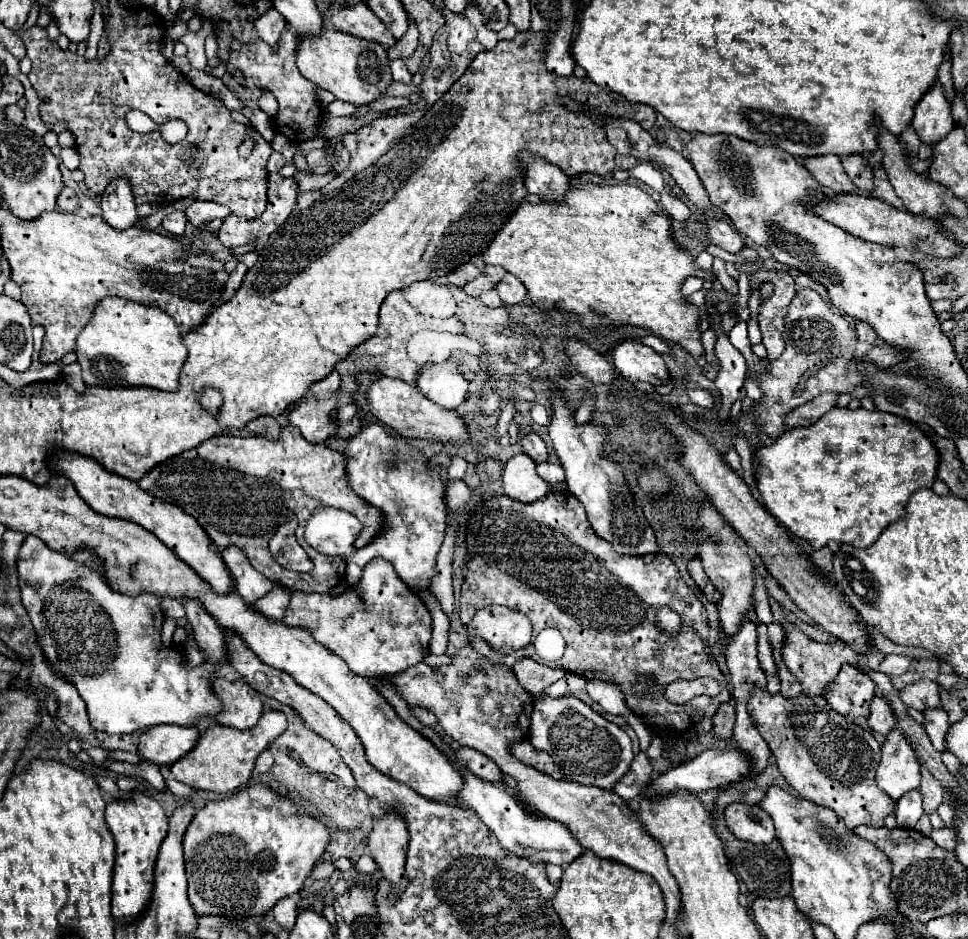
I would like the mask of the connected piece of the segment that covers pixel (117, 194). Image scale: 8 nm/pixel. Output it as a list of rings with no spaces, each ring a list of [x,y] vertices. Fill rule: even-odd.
[[[112,181],[106,195],[102,195],[100,207],[108,225],[118,231],[132,227],[138,221],[134,195],[130,193],[130,185],[126,185],[126,181]]]

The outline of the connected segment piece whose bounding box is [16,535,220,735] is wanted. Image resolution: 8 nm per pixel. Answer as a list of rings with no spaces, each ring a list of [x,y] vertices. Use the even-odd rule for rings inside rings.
[[[28,535],[24,545],[20,547],[20,553],[18,553],[18,561],[16,561],[16,569],[18,569],[18,581],[20,581],[20,591],[22,591],[22,603],[28,611],[28,617],[36,629],[36,635],[38,635],[38,645],[40,649],[44,651],[48,663],[52,663],[54,669],[58,669],[64,677],[68,677],[72,681],[72,685],[78,689],[80,697],[86,701],[86,707],[88,707],[88,717],[90,717],[90,725],[94,731],[104,731],[108,735],[122,735],[122,733],[134,733],[134,731],[140,731],[144,727],[154,727],[154,725],[162,725],[162,723],[174,723],[174,725],[196,725],[200,719],[204,717],[212,717],[220,711],[220,705],[218,705],[218,699],[210,693],[210,673],[206,673],[204,667],[212,667],[208,663],[202,663],[200,667],[190,667],[188,665],[188,659],[186,659],[186,653],[182,653],[180,649],[176,647],[164,647],[162,641],[160,641],[160,631],[162,631],[162,623],[164,623],[164,613],[160,611],[160,597],[154,597],[154,595],[122,595],[118,591],[112,591],[108,581],[104,579],[102,575],[102,565],[100,561],[96,561],[90,553],[76,553],[74,557],[68,557],[64,553],[58,553],[58,551],[52,551],[50,547],[46,547],[38,537],[34,535]],[[78,593],[78,597],[86,597],[86,605],[90,605],[90,609],[64,609],[64,607],[48,607],[48,601],[50,599],[72,599],[72,595]]]

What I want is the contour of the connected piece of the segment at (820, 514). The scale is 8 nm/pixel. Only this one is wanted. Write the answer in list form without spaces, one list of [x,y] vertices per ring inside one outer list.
[[[830,409],[826,415],[822,415],[814,427],[802,427],[802,429],[790,429],[786,431],[784,435],[780,435],[778,441],[774,441],[774,445],[766,447],[766,449],[758,449],[756,455],[754,455],[756,463],[760,467],[768,467],[770,469],[770,475],[760,475],[756,471],[756,479],[758,479],[758,491],[766,503],[766,509],[776,517],[780,519],[788,531],[792,531],[796,537],[802,537],[806,539],[814,549],[822,549],[826,547],[830,541],[836,541],[836,543],[852,543],[854,547],[858,549],[866,549],[870,547],[880,535],[882,531],[898,521],[902,515],[906,515],[906,503],[910,499],[910,495],[918,489],[932,489],[932,483],[936,479],[936,473],[938,473],[938,461],[940,461],[940,453],[936,449],[936,445],[930,441],[930,437],[920,429],[916,427],[912,421],[908,419],[902,419],[898,415],[892,415],[892,413],[882,413],[882,411],[866,411],[866,409]]]

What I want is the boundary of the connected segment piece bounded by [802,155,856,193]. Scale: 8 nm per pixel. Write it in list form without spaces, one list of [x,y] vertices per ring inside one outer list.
[[[826,155],[826,157],[808,157],[802,161],[806,169],[816,177],[816,181],[826,187],[830,193],[852,193],[856,191],[854,183],[844,173],[842,161],[838,155]]]

